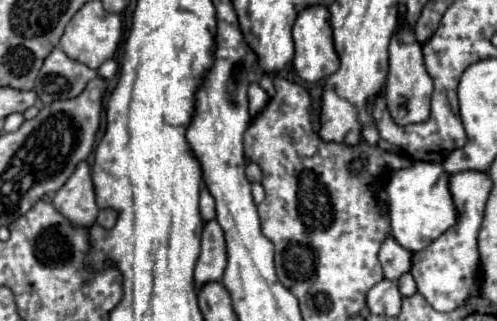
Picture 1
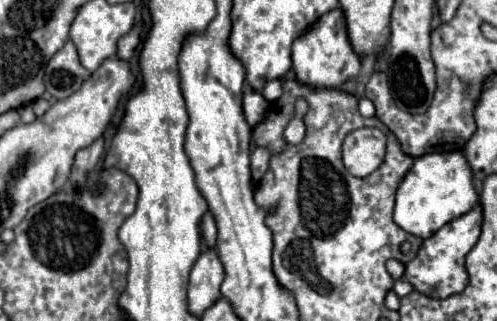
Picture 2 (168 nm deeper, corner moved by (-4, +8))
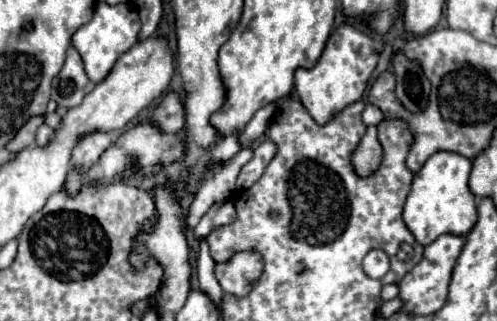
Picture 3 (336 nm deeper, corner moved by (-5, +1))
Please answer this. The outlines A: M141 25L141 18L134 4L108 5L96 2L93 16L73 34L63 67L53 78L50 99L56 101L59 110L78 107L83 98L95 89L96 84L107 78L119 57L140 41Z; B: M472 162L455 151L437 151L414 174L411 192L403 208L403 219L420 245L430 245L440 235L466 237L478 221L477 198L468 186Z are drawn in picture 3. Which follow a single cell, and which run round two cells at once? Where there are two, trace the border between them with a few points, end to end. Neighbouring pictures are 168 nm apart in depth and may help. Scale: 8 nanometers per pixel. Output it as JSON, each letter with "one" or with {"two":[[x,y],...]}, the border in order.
{"A":{"two":[[70,45],[80,56],[84,72],[95,84]]},"B":"one"}

